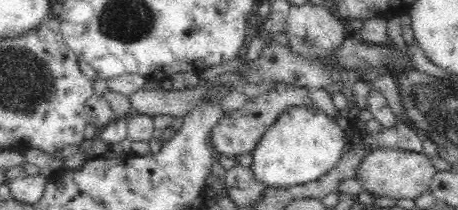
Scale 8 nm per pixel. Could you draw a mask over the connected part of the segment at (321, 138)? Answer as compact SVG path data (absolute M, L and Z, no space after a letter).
M316 105L292 106L280 113L276 121L264 132L252 151L252 165L256 180L270 187L286 188L316 181L328 173L343 154L344 132L326 112Z

